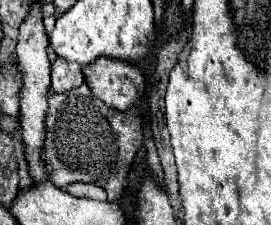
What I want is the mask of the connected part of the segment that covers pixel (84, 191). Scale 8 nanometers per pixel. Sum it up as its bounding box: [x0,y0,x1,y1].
[64,183,106,201]

